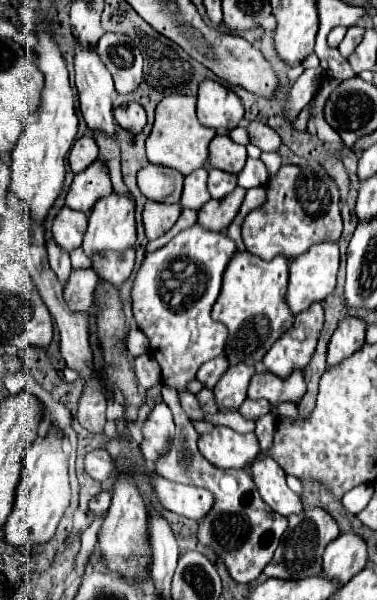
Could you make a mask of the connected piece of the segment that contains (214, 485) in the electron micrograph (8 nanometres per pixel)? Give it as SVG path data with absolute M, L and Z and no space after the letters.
M171 386L161 388L163 402L167 402L175 416L175 436L171 440L169 450L155 462L155 472L161 478L181 482L181 484L193 484L207 488L215 494L215 506L213 510L203 518L199 524L199 542L209 546L227 566L231 578L239 584L249 584L259 578L267 562L271 562L275 548L279 546L279 540L287 528L287 518L275 514L267 508L267 504L261 500L259 492L253 486L253 480L243 470L219 470L211 466L197 450L197 438L191 420L187 414L183 414L183 408L179 406L177 392Z

